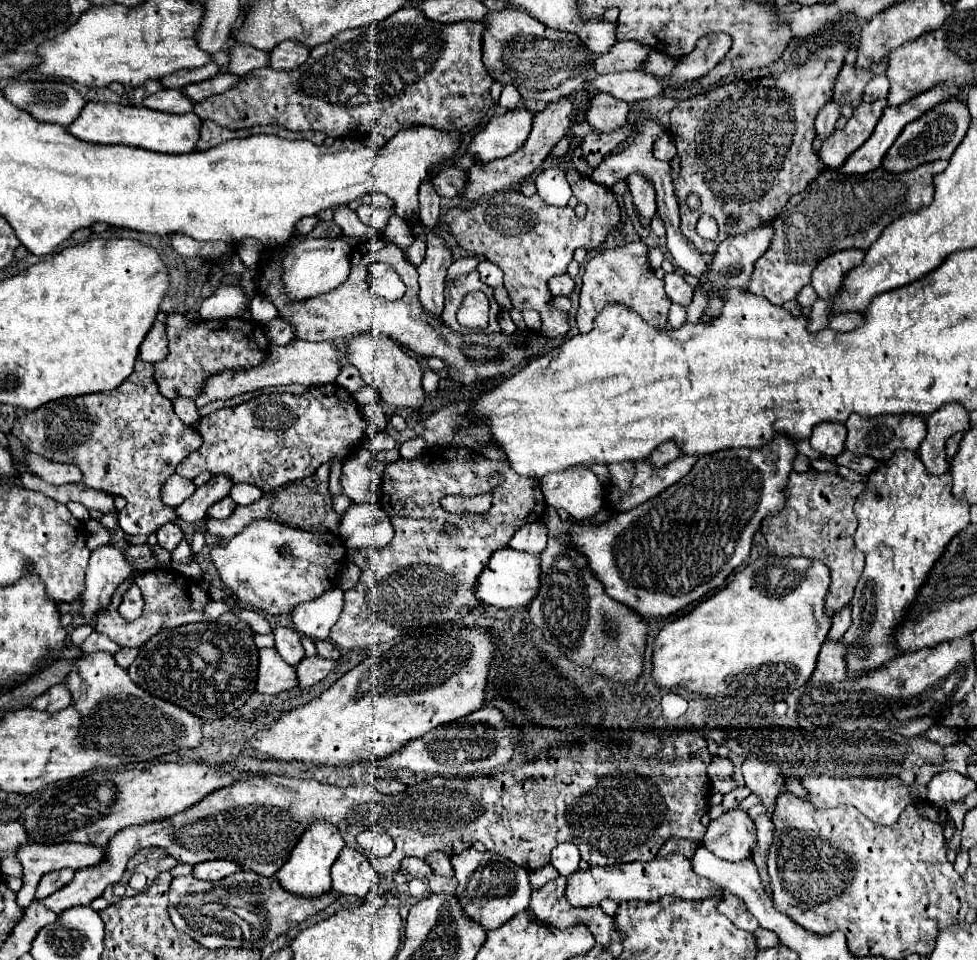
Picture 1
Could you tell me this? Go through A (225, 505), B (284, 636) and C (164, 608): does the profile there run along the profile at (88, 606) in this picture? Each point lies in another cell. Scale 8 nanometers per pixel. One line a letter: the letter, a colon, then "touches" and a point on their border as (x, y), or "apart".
A: apart
B: apart
C: touches (112, 596)

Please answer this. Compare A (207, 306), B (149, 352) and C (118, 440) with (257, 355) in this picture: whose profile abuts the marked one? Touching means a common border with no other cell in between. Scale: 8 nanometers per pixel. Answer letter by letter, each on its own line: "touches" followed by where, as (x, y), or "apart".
A: touches (218, 319)
B: touches (167, 345)
C: touches (157, 386)

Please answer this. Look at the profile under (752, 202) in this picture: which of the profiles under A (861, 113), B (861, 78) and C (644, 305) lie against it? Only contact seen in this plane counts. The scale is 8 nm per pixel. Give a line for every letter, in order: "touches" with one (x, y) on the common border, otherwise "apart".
A: touches (820, 159)
B: touches (834, 81)
C: apart

